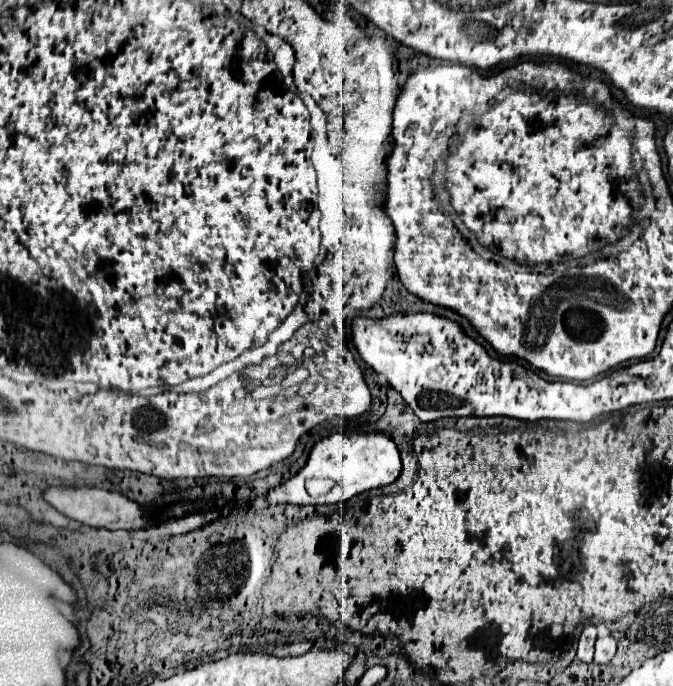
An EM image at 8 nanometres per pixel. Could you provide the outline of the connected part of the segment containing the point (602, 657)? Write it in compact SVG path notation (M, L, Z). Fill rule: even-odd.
M610 634L598 636L596 638L596 654L594 654L594 660L598 664L608 664L614 654L616 654L616 640Z

